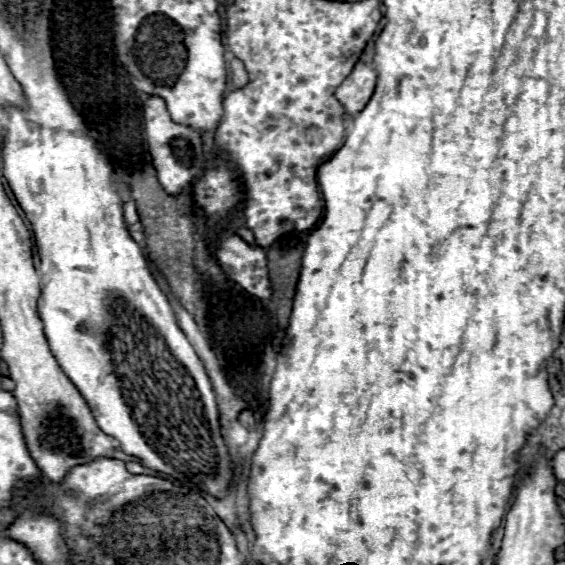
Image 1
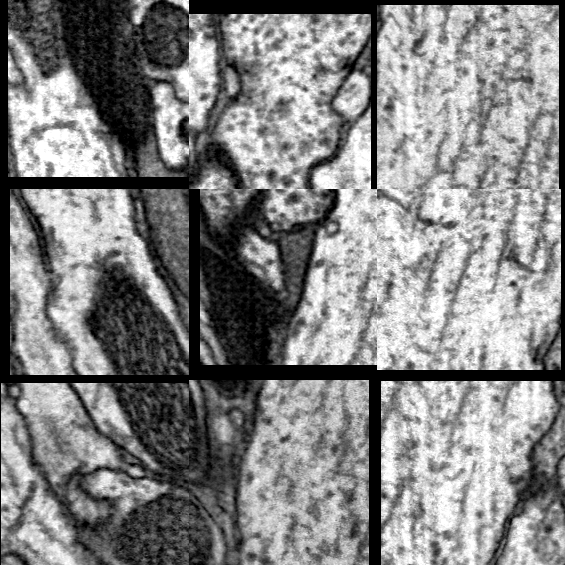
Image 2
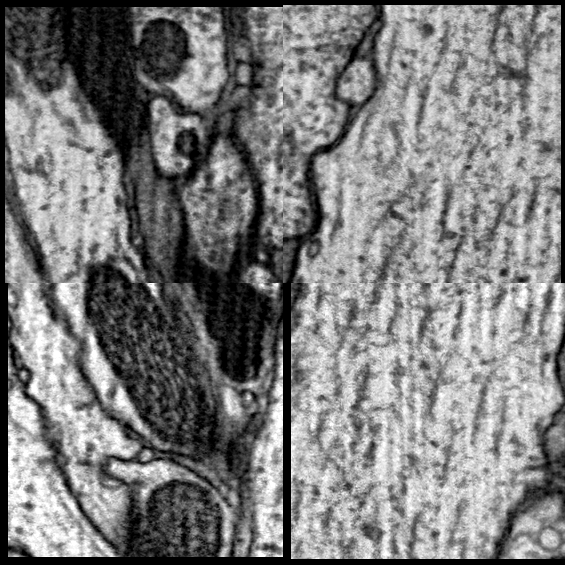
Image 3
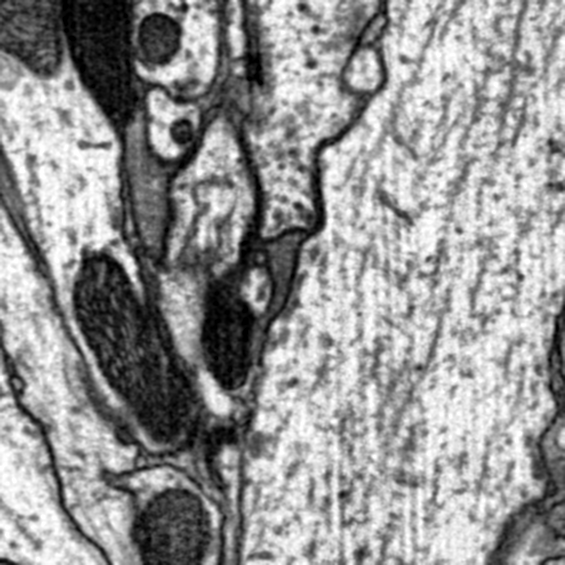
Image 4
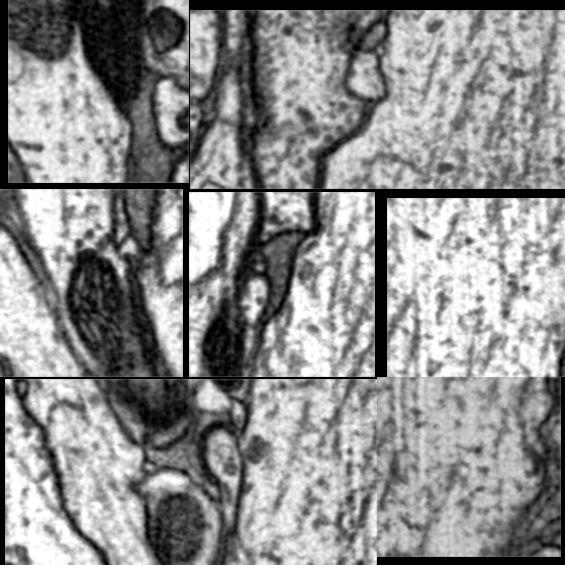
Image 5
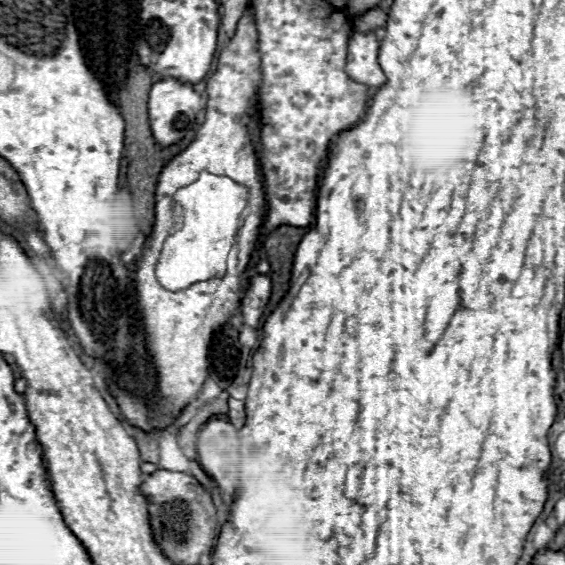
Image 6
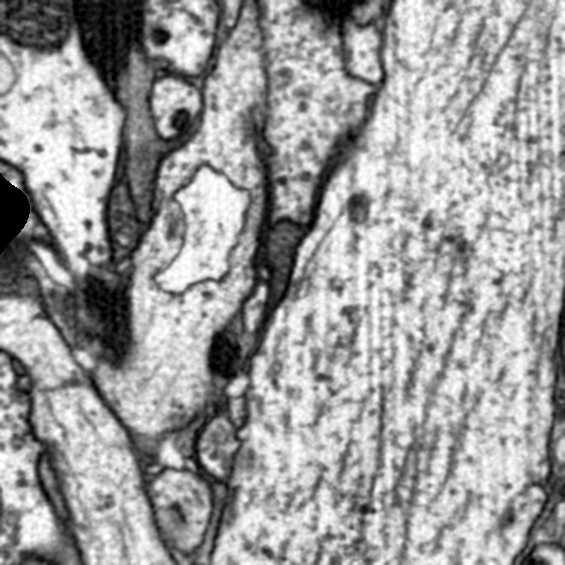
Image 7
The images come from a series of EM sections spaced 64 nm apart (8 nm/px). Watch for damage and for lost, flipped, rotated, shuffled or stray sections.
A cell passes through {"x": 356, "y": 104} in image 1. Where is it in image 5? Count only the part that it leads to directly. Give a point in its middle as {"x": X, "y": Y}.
{"x": 364, "y": 80}

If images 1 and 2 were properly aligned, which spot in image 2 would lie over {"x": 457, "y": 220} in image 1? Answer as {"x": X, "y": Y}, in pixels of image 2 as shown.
{"x": 453, "y": 213}

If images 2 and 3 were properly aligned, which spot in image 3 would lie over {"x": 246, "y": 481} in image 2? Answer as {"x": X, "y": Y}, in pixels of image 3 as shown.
{"x": 262, "y": 470}

